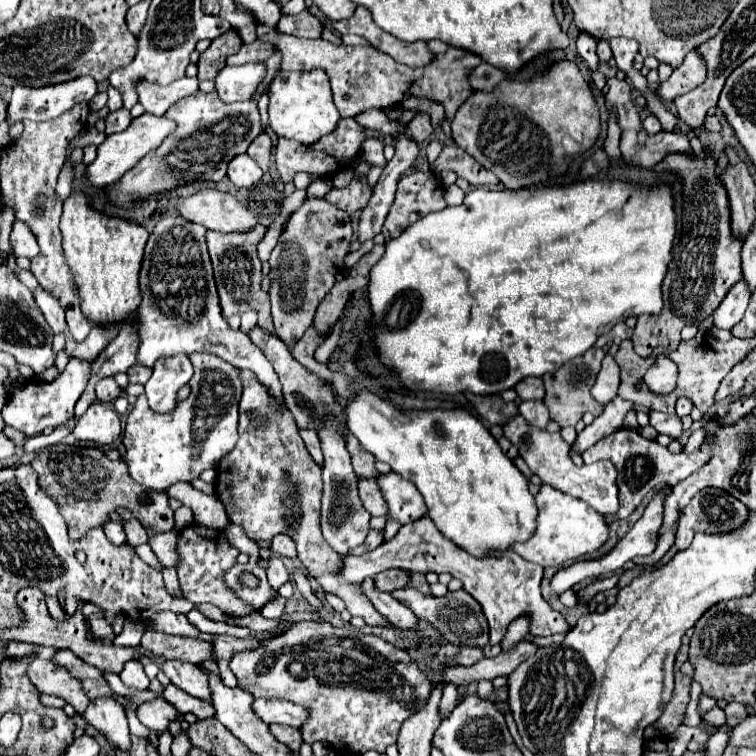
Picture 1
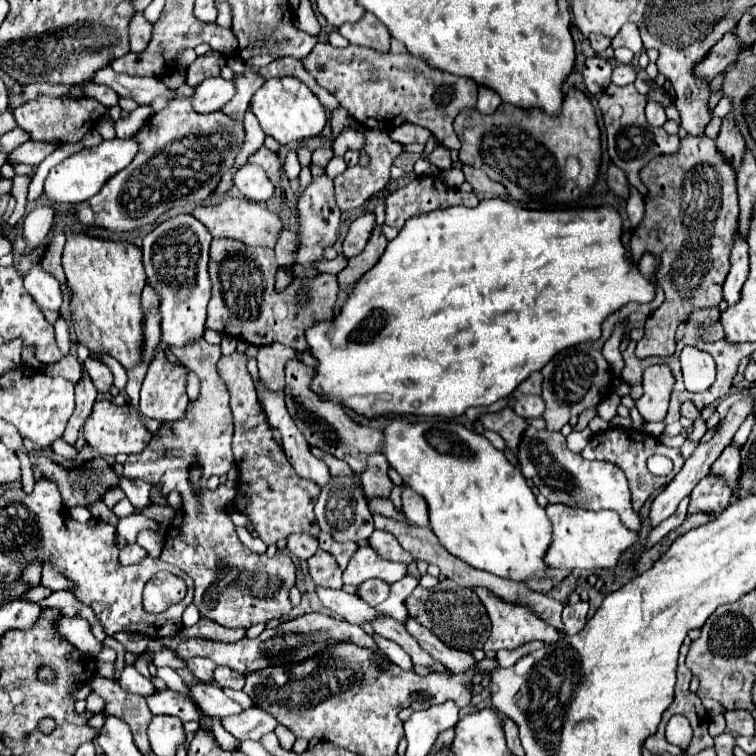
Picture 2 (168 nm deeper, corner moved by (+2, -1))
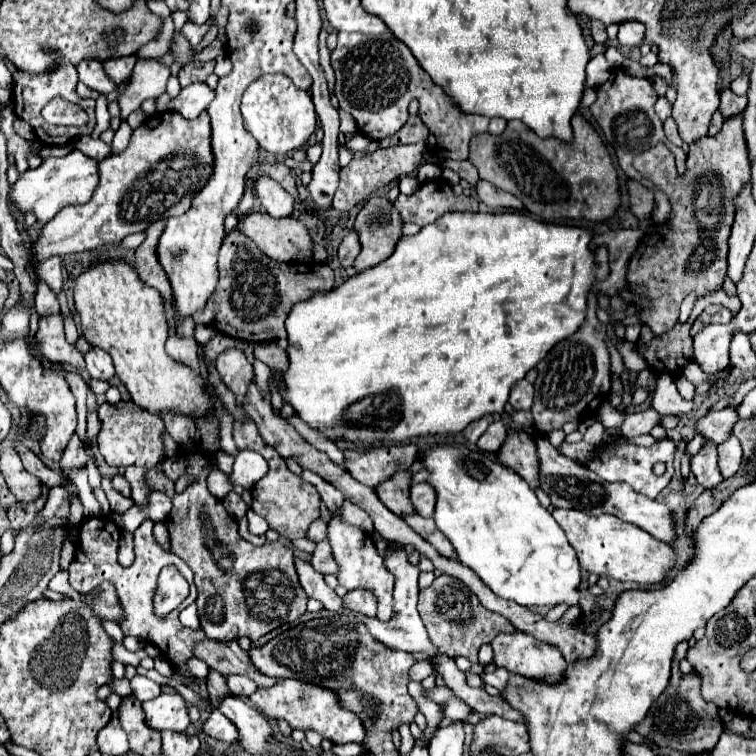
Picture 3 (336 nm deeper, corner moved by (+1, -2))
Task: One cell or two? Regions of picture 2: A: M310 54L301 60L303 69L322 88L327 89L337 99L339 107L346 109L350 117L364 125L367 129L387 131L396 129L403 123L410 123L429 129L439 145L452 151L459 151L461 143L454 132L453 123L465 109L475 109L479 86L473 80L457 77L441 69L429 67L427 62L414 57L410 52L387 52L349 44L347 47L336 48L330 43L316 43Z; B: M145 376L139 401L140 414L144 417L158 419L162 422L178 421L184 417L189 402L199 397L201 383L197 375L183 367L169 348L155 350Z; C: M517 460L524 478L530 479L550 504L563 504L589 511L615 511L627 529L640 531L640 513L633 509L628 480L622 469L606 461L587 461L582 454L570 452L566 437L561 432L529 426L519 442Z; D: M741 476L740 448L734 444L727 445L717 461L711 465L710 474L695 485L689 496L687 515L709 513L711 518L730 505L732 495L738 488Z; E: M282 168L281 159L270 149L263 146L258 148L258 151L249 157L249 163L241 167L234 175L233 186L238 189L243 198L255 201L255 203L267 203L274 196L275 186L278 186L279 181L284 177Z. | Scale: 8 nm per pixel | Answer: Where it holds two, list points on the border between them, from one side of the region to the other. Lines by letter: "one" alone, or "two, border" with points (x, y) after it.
A: one
B: two, border (187, 370), (185, 392), (189, 401)
C: one
D: two, border (710, 475), (723, 479), (733, 491)
E: two, border (249, 163), (257, 164), (275, 185)

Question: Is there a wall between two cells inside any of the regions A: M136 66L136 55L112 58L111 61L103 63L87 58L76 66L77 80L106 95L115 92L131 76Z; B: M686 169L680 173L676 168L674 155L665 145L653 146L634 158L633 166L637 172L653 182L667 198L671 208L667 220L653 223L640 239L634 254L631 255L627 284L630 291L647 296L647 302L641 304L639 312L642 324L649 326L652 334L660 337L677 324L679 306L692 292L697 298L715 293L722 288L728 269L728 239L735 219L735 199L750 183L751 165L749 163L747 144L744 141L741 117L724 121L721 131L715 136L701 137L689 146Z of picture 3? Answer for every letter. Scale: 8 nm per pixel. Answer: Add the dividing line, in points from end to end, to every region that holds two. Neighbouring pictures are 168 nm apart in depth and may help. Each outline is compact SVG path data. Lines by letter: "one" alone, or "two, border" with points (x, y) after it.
A: two, border (103, 63), (102, 67), (106, 73), (119, 84)
B: one

